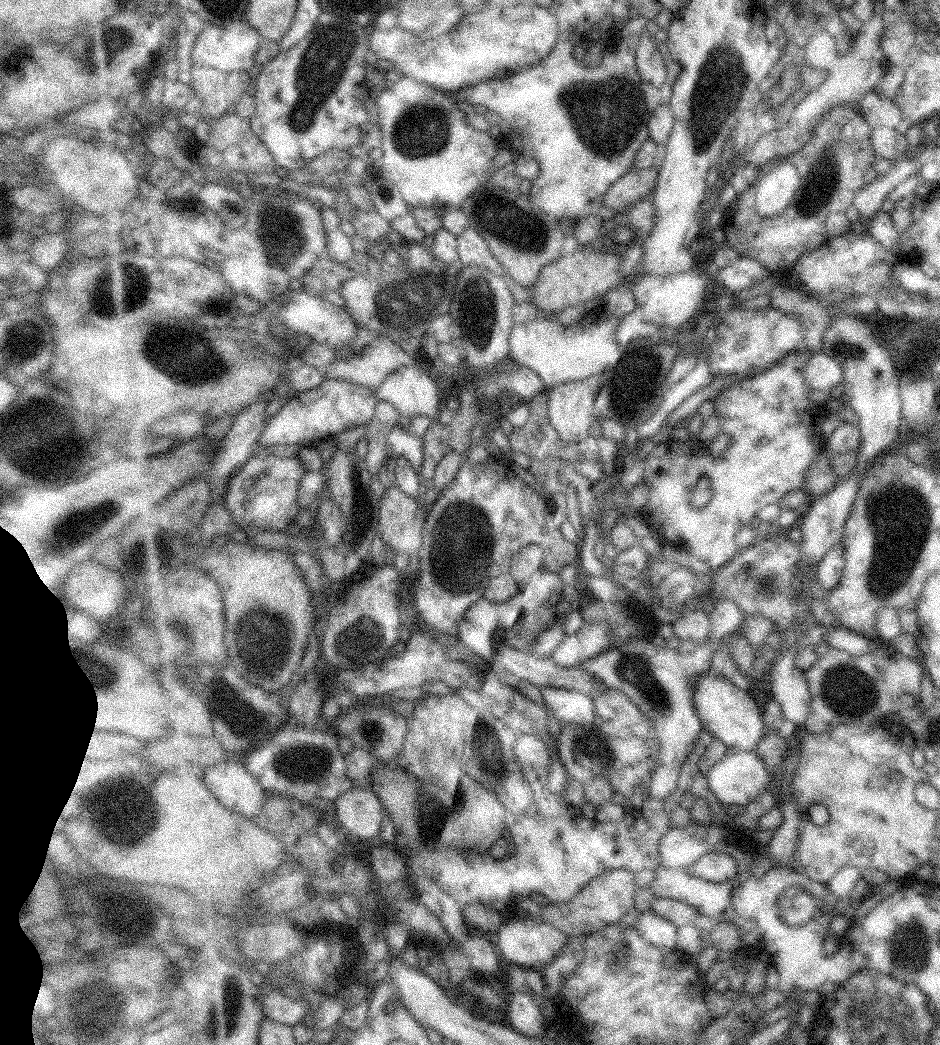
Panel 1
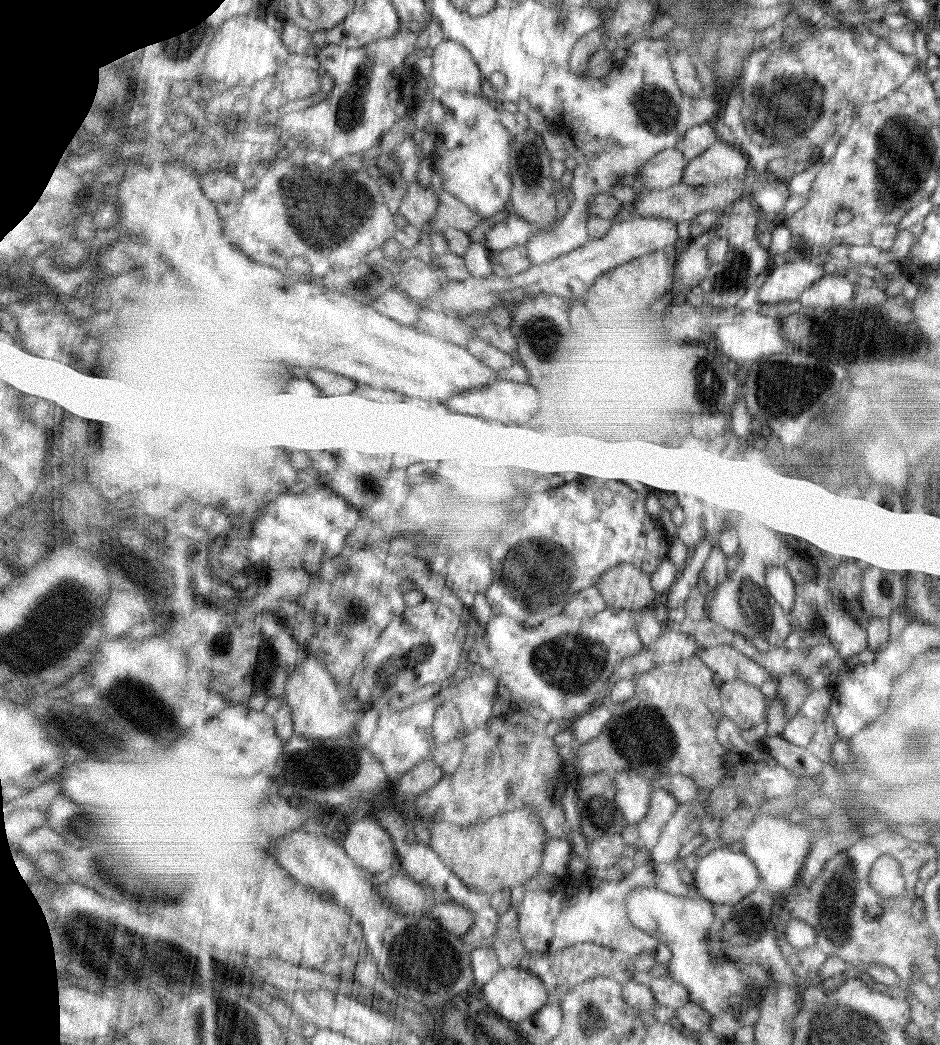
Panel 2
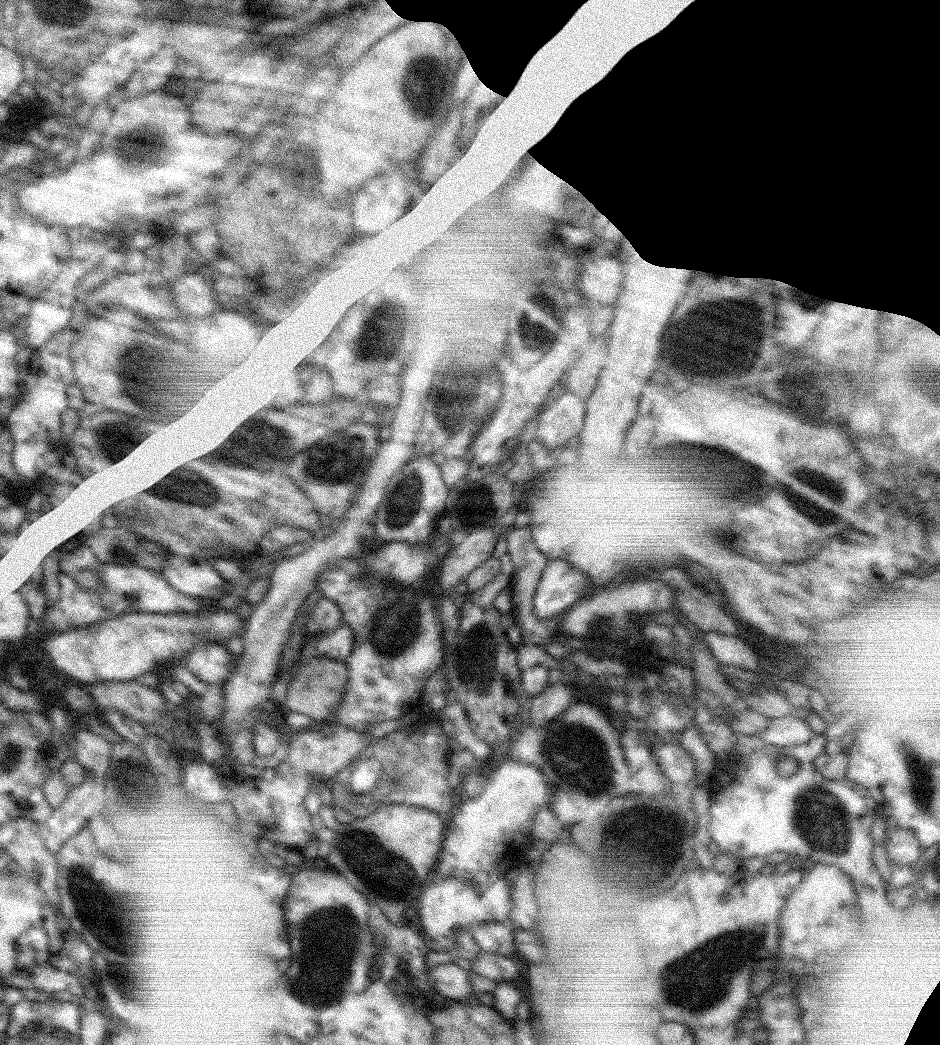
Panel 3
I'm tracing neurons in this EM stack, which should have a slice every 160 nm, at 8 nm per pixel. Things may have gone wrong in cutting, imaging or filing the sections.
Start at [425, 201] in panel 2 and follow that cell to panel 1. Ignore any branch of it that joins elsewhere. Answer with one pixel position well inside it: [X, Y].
[371, 226]

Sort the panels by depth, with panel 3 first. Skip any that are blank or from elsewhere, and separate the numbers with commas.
3, 1, 2

